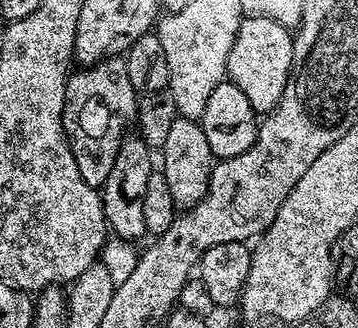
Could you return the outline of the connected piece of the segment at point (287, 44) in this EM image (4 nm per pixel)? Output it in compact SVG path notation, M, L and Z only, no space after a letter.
M244 16L233 42L233 50L229 50L227 80L235 84L237 90L244 92L245 98L249 98L249 106L253 106L256 114L271 112L277 102L281 102L281 94L291 73L294 45L289 29L273 22L273 18Z

